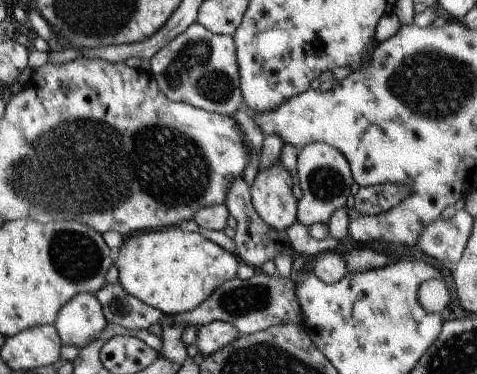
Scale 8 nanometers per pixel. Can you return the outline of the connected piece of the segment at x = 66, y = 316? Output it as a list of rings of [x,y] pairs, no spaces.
[[[74,294],[56,314],[53,326],[61,345],[73,345],[78,350],[93,342],[107,324],[95,294]]]

